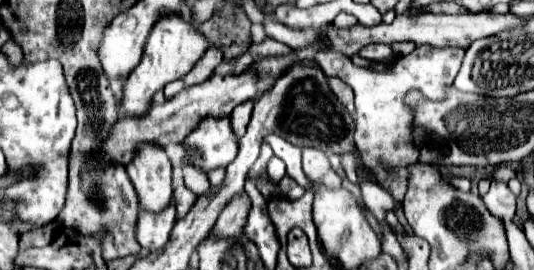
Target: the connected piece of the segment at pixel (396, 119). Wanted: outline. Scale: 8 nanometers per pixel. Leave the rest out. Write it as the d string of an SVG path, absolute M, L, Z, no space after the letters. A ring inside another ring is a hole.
M416 45L416 49L410 55L394 59L382 71L376 71L376 69L354 65L350 57L330 47L324 47L322 51L316 53L316 63L322 67L324 75L340 77L344 83L348 83L354 89L356 95L354 141L362 155L364 167L372 171L376 181L386 191L390 191L390 195L398 203L404 199L408 189L408 179L410 179L408 167L412 163L418 163L420 159L420 151L418 147L414 147L414 137L412 137L414 111L404 103L404 97L406 93L416 89L424 95L424 99L430 101L444 99L446 87L452 85L454 75L458 73L462 55L464 55L462 47Z

